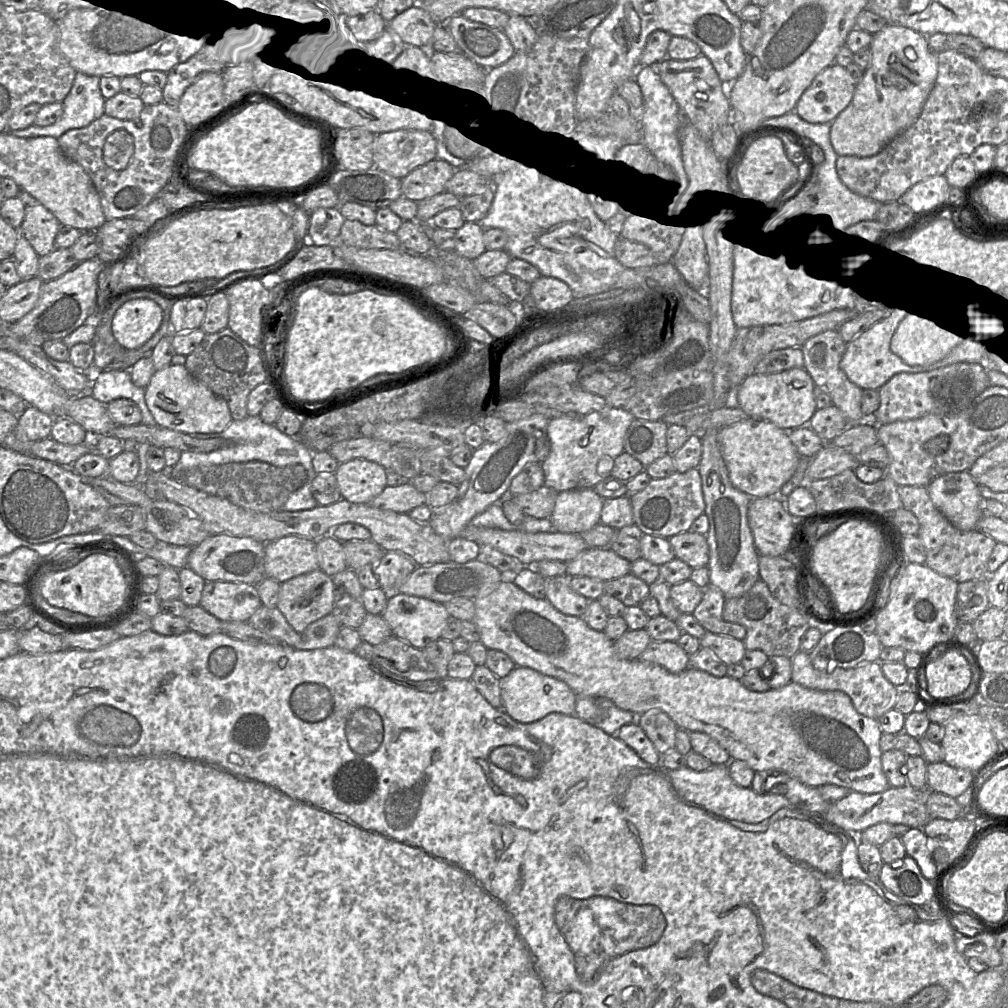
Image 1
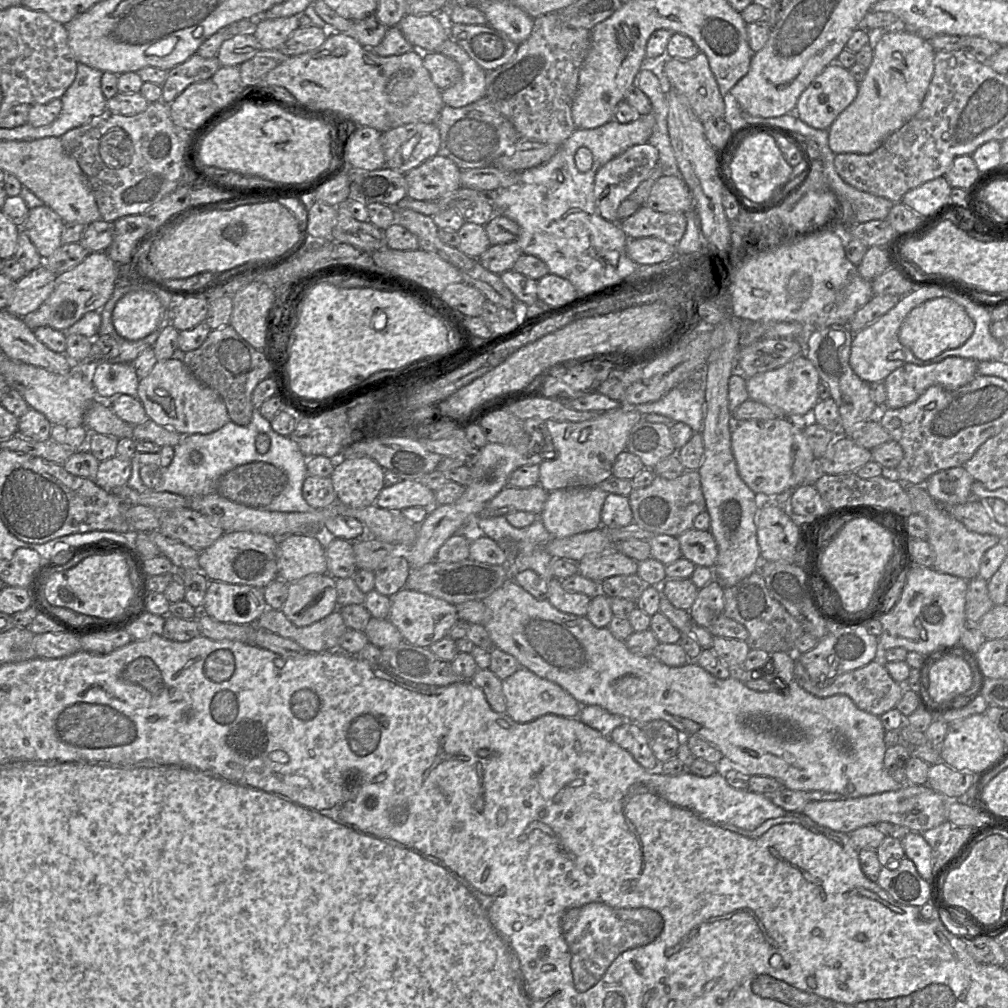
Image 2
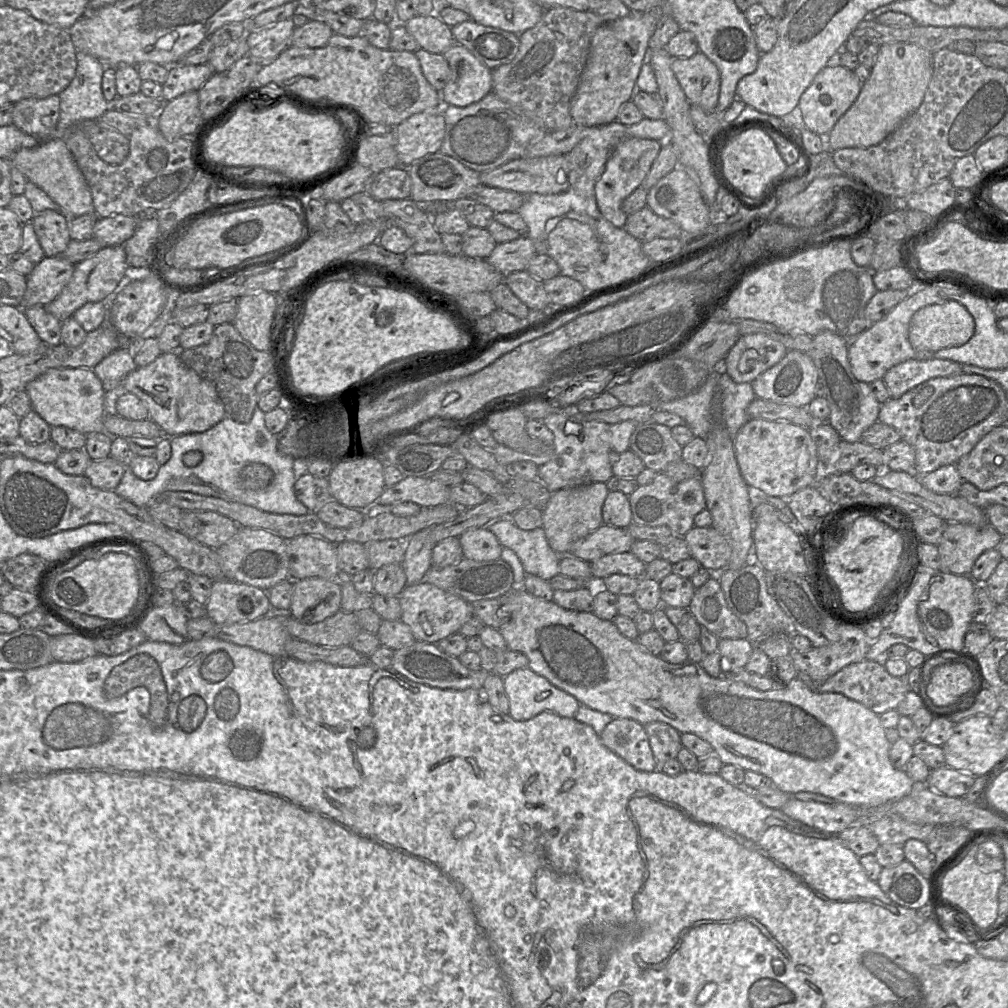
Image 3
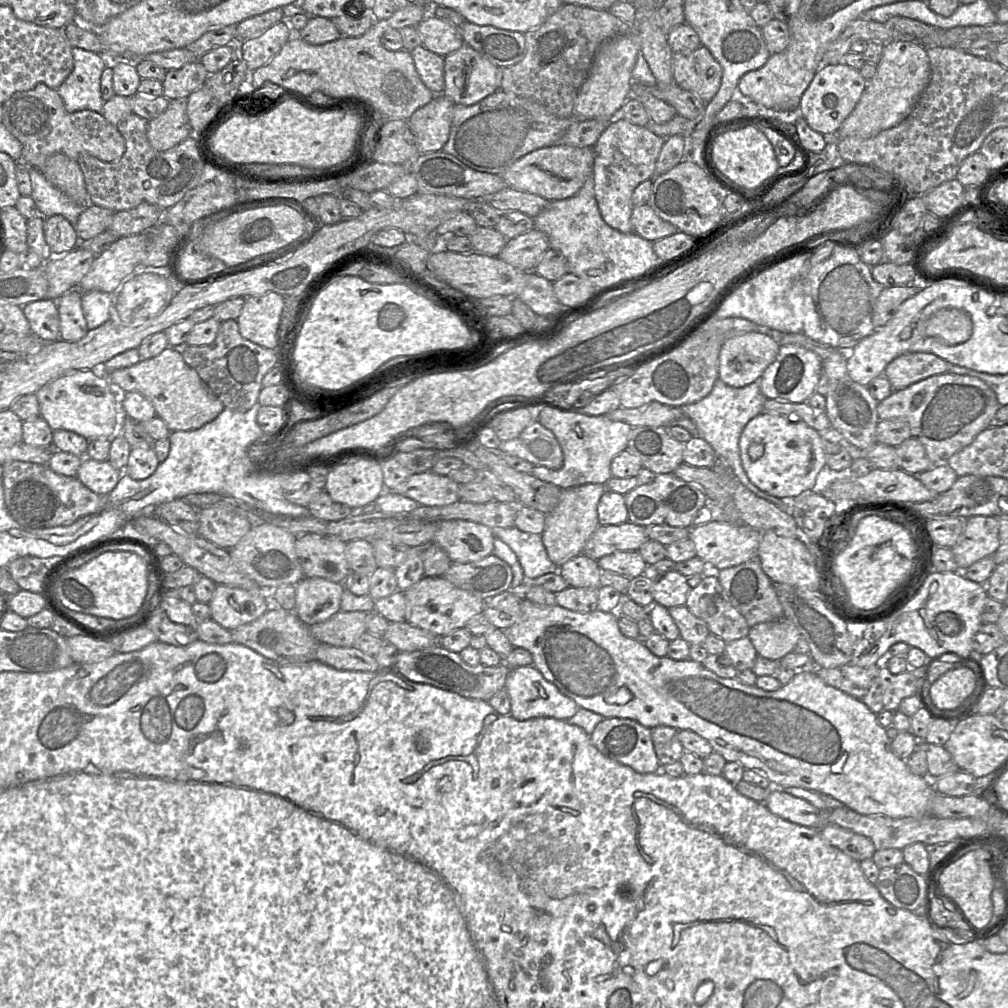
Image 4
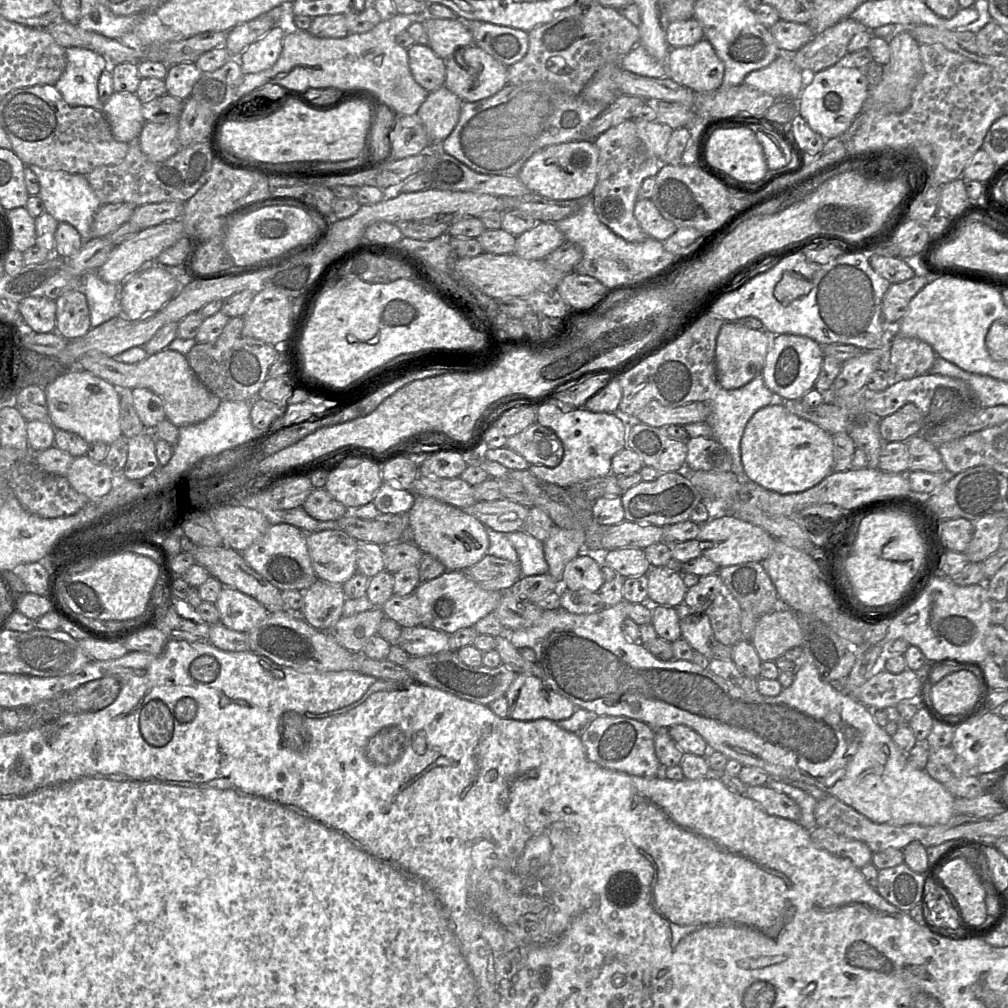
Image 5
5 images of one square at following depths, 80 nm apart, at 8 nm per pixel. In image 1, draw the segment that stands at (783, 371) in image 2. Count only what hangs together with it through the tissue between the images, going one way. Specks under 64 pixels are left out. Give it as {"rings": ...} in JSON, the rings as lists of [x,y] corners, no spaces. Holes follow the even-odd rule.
{"rings":[[[804,367],[772,374],[751,373],[738,387],[738,404],[750,418],[767,420],[787,431],[811,428],[810,420],[817,410],[814,387],[814,381]]]}

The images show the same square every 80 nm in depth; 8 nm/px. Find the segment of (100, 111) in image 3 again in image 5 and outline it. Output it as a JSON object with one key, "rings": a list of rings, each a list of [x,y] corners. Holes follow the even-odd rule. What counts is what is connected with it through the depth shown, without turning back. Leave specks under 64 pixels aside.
{"rings":[[[81,47],[66,48],[66,58],[66,68],[55,88],[69,105],[92,107],[103,112],[98,82],[103,70],[110,69],[111,63],[103,55]]]}

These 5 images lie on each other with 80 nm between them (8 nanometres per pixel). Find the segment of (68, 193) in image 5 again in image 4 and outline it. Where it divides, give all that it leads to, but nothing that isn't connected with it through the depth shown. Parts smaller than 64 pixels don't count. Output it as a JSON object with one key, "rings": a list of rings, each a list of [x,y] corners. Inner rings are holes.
{"rings":[[[30,168],[33,198],[40,215],[49,217],[61,215],[75,228],[80,214],[86,208],[72,201],[65,193],[52,185],[36,168]]]}

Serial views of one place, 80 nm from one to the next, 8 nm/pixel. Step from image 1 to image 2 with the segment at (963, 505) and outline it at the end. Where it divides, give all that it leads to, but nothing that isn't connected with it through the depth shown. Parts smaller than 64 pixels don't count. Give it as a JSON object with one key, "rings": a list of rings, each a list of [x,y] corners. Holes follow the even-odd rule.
{"rings":[[[958,466],[931,475],[924,486],[938,504],[954,506],[973,498],[971,486],[974,481],[963,466]]]}

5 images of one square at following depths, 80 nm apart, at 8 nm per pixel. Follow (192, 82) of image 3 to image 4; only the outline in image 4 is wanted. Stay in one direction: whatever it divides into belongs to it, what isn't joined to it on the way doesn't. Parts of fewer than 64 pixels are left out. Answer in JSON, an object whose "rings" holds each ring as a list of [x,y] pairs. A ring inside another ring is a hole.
{"rings":[[[199,60],[179,69],[168,70],[162,82],[163,95],[170,100],[187,98],[204,85],[208,76],[208,71]]]}

